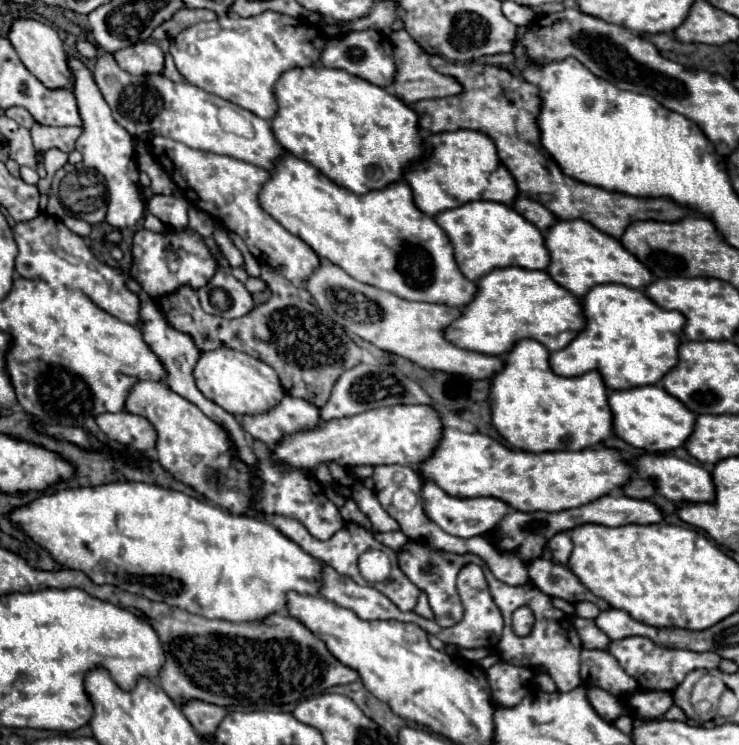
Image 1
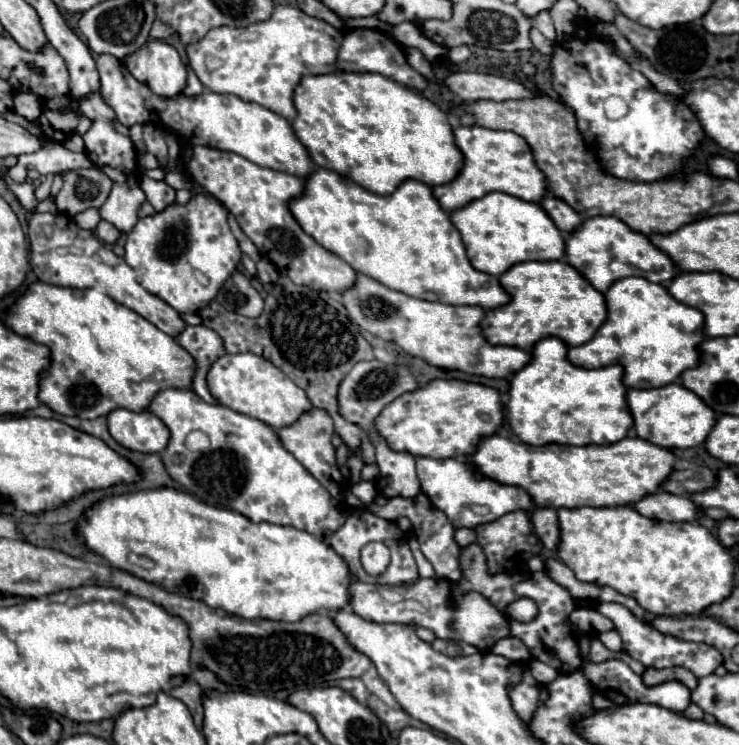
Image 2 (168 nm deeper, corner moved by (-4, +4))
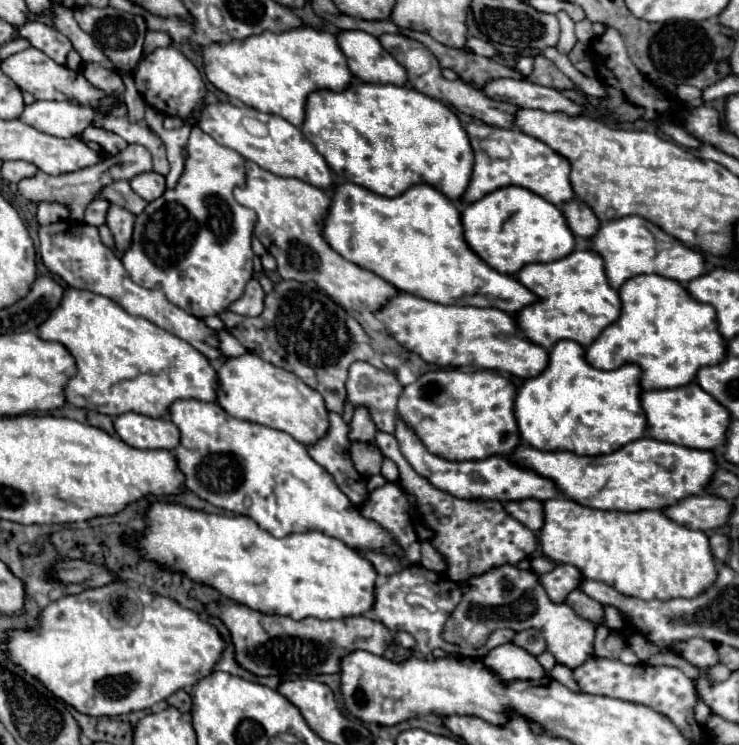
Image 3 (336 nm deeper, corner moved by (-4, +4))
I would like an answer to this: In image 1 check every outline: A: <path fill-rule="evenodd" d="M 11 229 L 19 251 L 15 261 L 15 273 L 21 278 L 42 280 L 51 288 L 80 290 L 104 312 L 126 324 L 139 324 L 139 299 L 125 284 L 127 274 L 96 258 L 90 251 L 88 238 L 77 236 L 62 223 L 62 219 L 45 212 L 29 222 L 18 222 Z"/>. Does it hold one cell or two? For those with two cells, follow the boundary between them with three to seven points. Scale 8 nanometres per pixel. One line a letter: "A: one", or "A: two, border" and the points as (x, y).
A: one

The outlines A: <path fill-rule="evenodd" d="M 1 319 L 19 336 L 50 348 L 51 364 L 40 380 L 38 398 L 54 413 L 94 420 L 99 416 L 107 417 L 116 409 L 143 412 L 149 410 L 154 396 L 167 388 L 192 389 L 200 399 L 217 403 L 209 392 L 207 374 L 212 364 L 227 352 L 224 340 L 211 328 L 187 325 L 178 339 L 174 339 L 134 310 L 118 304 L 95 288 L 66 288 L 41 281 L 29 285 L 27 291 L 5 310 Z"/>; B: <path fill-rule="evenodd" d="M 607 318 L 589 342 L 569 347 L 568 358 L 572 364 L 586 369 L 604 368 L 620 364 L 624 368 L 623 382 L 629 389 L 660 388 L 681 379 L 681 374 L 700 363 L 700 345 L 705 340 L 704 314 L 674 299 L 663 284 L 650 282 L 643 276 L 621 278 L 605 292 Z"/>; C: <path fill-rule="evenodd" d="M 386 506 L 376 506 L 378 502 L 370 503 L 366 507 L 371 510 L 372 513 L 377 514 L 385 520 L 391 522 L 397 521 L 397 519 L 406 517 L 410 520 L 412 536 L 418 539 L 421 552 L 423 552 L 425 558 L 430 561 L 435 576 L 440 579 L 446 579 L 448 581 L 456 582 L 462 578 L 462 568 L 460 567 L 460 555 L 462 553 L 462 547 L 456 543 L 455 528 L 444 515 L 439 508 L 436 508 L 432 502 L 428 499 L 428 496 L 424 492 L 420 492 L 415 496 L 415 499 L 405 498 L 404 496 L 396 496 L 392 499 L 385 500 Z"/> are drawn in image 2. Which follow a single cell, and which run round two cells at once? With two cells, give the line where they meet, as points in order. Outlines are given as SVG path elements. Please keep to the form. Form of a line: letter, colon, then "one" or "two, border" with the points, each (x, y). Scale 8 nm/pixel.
A: two, border (177, 339), (193, 357), (195, 362), (191, 388)
B: one
C: one

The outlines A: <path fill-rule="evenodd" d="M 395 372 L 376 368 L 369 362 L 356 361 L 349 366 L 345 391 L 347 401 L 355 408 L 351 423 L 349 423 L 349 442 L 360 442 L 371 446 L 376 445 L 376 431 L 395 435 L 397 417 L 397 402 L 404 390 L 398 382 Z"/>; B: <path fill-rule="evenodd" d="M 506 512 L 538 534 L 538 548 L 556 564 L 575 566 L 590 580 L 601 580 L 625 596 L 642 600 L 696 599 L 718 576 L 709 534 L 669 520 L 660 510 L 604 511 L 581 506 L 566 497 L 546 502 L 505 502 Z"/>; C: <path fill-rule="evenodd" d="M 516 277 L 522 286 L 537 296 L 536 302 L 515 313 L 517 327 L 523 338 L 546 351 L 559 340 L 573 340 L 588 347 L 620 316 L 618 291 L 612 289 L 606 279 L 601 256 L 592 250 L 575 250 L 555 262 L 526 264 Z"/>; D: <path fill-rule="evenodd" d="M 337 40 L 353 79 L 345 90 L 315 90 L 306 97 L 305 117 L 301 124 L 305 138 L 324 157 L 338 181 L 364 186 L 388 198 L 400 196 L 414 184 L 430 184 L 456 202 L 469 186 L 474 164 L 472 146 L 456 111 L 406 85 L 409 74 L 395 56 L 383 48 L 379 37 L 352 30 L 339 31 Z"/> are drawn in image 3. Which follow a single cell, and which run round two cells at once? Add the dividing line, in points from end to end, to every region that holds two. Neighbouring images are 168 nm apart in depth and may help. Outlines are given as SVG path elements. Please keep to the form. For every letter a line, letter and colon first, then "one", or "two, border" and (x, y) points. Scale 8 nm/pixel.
A: two, border (355, 408), (363, 407), (369, 413), (376, 430)
B: two, border (543, 503), (543, 524), (538, 533)
C: one
D: two, border (353, 77), (355, 76), (363, 81), (405, 85)

